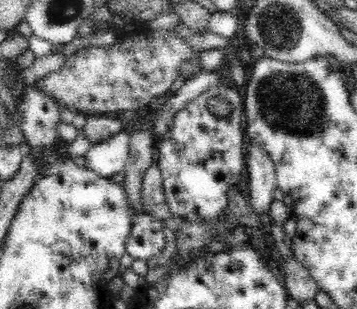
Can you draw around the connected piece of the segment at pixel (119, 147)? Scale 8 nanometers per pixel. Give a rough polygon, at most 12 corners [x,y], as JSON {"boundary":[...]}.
{"boundary":[[129,133],[91,144],[85,167],[105,178],[122,172]]}

